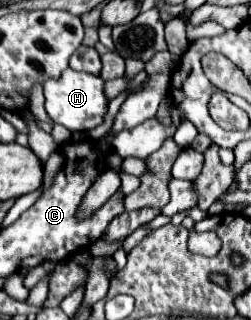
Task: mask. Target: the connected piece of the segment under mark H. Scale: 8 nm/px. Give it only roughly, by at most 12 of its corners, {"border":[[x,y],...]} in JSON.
{"border":[[65,69],[43,85],[45,109],[69,131],[103,123],[99,75]]}

